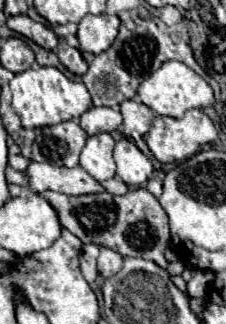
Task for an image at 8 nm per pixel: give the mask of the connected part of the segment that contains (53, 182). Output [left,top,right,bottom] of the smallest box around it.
[25,160,103,196]

